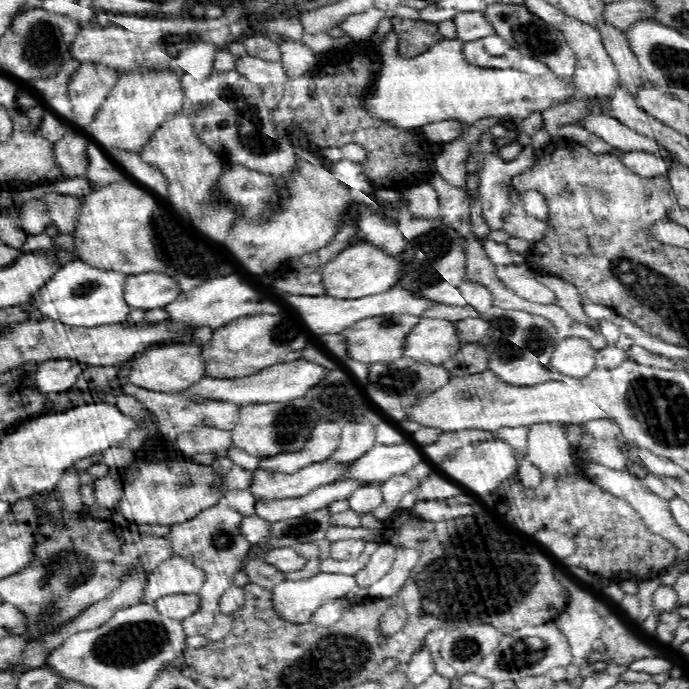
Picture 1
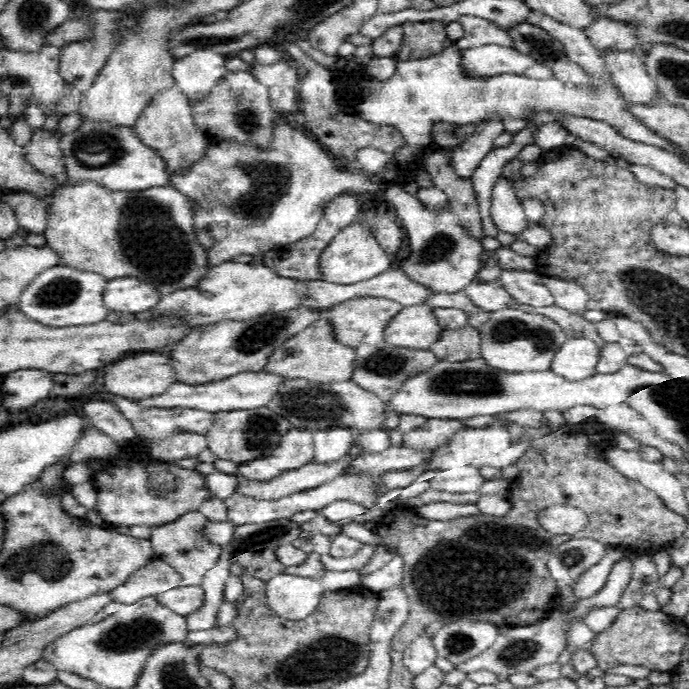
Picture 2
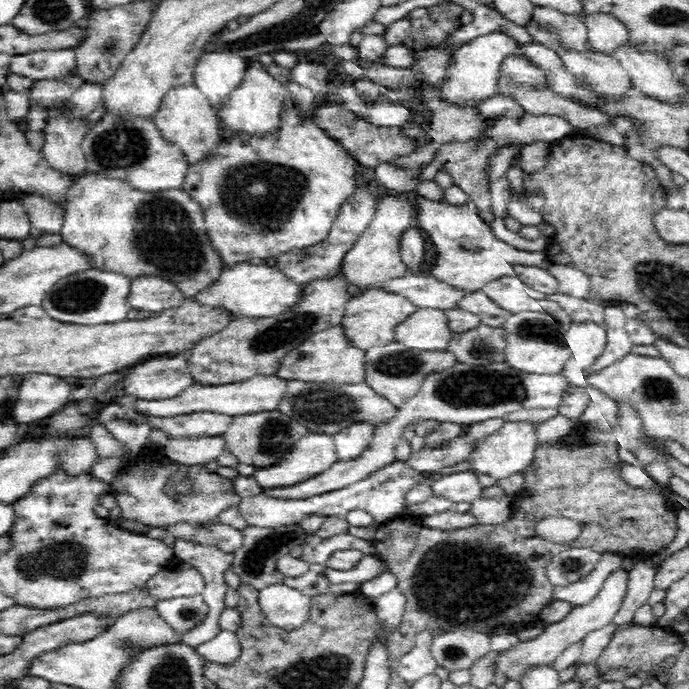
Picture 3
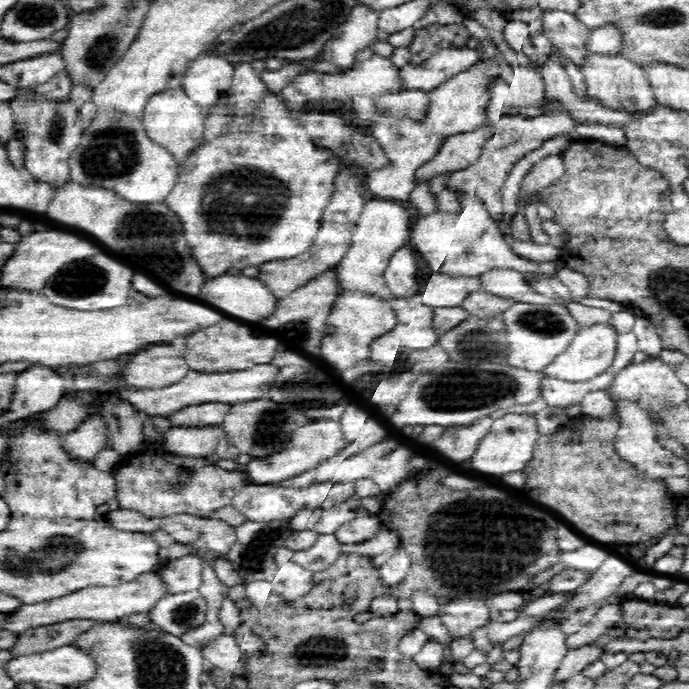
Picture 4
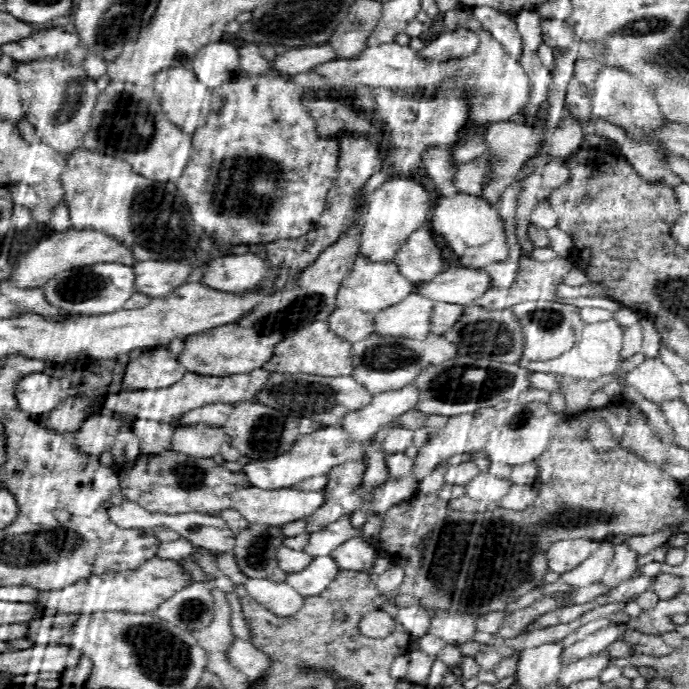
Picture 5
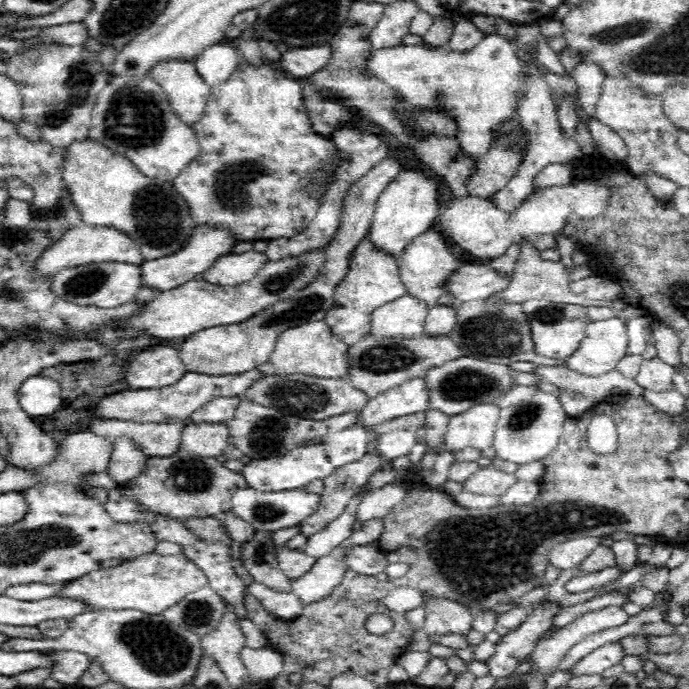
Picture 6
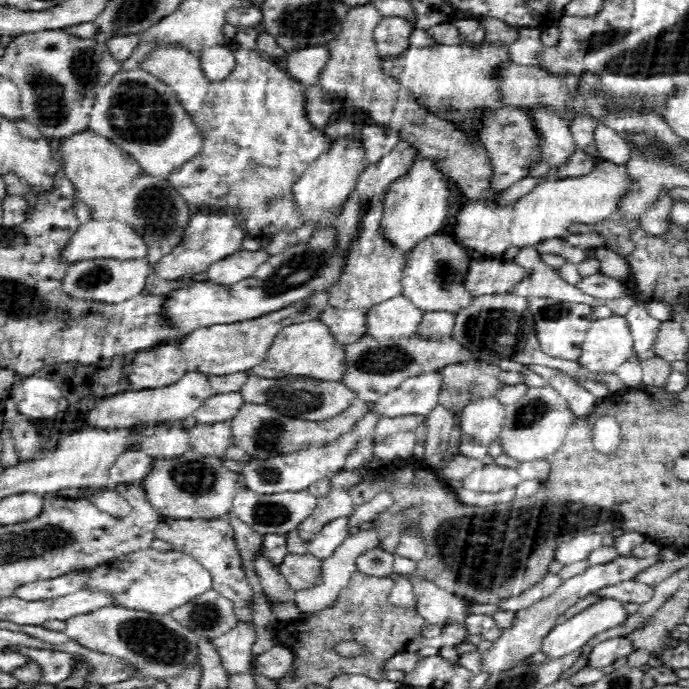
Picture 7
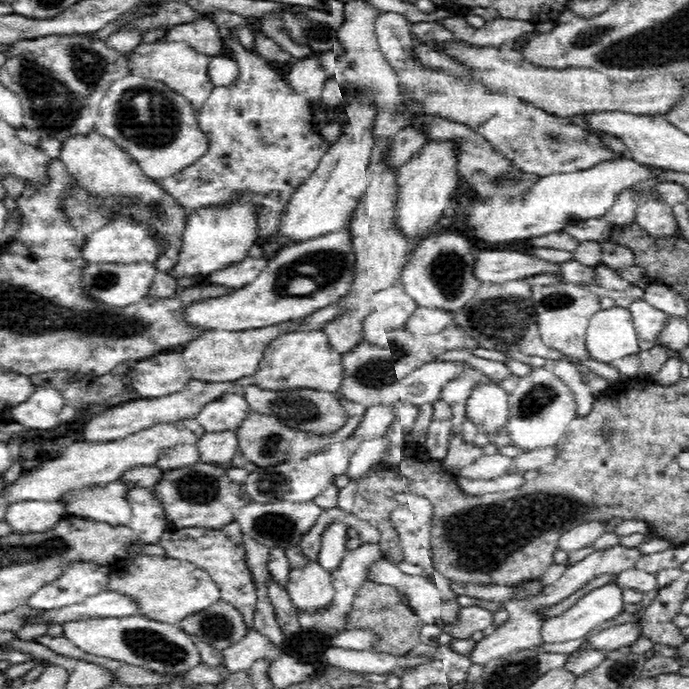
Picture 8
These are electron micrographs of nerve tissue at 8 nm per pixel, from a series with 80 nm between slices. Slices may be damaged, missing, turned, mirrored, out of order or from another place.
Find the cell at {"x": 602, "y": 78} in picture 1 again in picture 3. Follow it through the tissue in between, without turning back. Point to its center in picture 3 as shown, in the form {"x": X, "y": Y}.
{"x": 572, "y": 34}

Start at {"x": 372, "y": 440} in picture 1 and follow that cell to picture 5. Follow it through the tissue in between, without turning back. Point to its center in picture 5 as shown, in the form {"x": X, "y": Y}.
{"x": 382, "y": 409}

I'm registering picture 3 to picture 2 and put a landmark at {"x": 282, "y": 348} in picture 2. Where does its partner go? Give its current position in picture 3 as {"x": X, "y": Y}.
{"x": 299, "y": 351}

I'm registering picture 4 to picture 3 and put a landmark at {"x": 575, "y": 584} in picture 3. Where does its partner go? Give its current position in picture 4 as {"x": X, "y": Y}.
{"x": 580, "y": 554}

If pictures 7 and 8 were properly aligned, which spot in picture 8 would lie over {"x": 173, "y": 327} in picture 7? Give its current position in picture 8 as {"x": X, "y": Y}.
{"x": 175, "y": 335}

